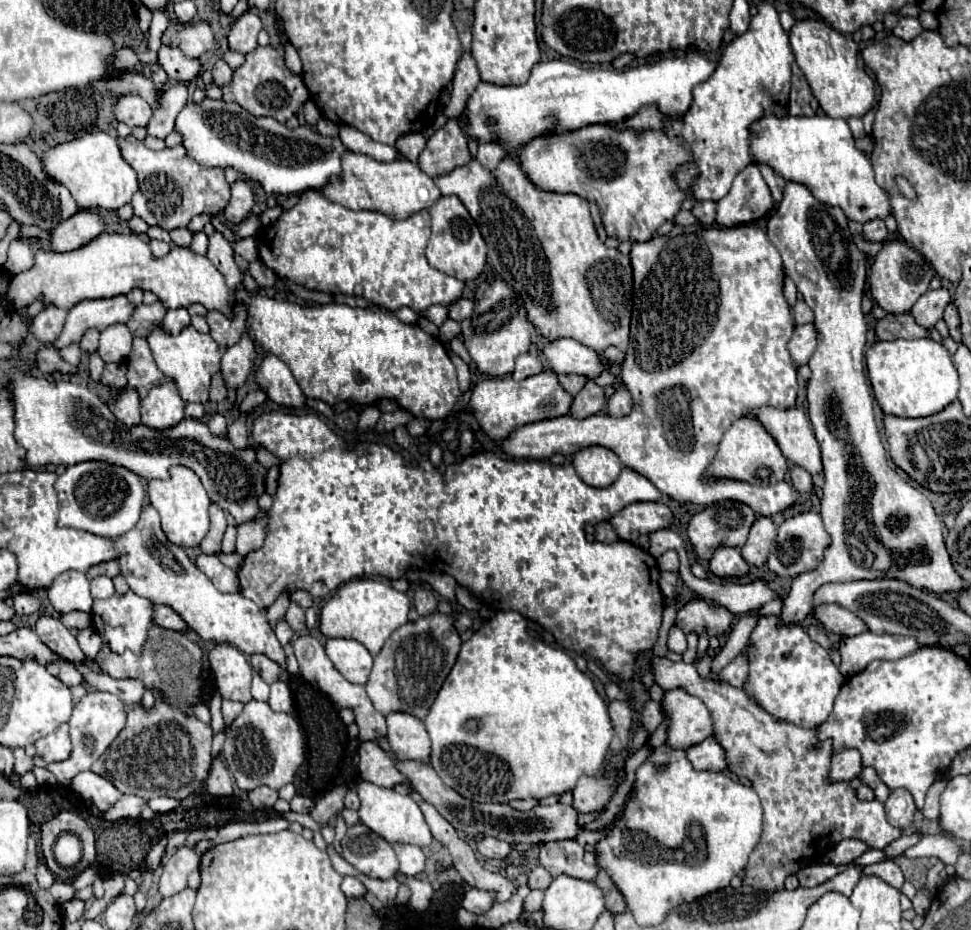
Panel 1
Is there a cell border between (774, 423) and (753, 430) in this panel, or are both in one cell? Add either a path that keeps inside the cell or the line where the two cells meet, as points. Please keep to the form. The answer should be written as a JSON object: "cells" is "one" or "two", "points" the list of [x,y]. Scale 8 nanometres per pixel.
{"cells":"two","points":[[749,415],[764,424],[764,428],[776,440],[781,453],[788,459],[789,465],[791,465]]}

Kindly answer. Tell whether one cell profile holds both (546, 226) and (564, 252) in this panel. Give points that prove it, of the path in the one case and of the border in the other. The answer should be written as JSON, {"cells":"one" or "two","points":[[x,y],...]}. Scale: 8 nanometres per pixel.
{"cells":"one","points":[[567,251]]}

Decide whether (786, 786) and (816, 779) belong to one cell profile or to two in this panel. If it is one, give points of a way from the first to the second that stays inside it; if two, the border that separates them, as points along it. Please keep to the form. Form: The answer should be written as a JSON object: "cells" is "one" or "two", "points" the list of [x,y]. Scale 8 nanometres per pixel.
{"cells":"one","points":[[796,775],[814,775]]}

